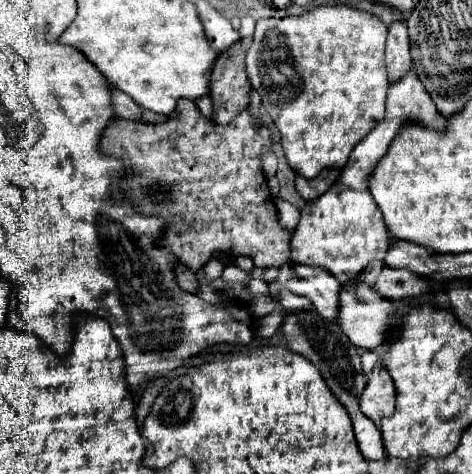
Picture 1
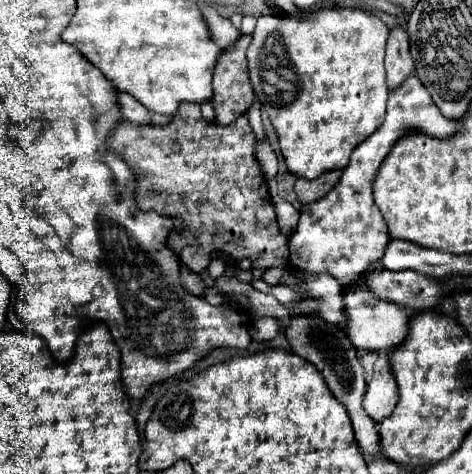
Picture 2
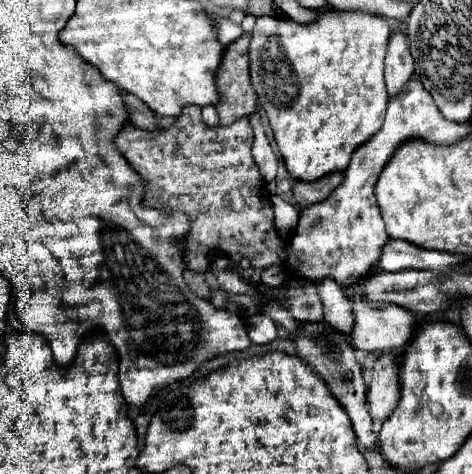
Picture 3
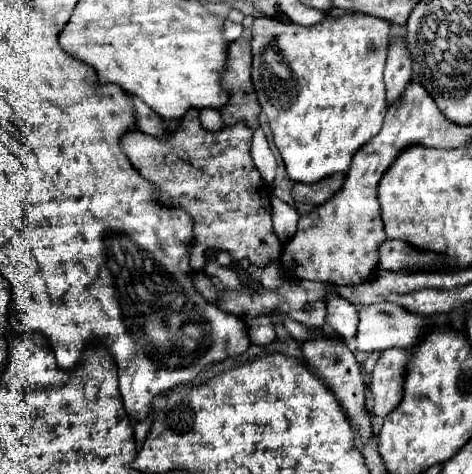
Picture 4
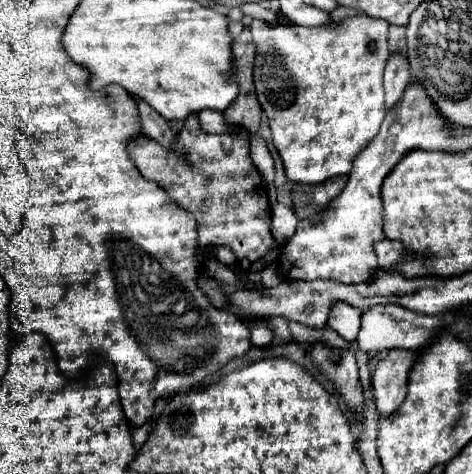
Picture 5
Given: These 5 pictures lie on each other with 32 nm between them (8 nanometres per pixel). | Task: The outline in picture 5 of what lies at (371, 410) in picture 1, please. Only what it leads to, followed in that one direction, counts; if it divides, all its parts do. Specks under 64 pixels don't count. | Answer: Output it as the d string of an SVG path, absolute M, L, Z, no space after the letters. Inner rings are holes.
M388 350L388 354L378 360L372 374L372 394L378 414L388 416L404 402L408 368L414 358L416 354L412 350Z

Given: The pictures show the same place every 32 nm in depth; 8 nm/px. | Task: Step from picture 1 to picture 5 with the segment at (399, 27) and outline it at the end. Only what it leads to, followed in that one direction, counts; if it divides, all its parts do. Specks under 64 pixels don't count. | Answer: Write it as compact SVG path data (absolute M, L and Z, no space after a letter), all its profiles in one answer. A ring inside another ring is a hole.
M392 52L384 70L384 88L386 88L386 108L392 108L406 86L410 84L410 62L402 52Z

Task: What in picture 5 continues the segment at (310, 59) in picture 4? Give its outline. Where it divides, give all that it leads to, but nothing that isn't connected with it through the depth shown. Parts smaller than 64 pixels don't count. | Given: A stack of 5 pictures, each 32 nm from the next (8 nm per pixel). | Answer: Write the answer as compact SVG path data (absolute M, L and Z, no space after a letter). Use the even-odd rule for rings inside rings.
M350 16L344 18L342 22L332 22L332 24L324 24L324 26L316 26L316 28L304 28L304 26L296 26L296 24L276 24L270 26L266 20L252 20L252 38L254 38L254 46L256 46L256 58L254 58L254 86L256 86L256 94L258 94L258 102L262 106L262 110L266 112L268 120L270 120L270 130L272 130L272 140L276 150L280 152L282 160L284 160L284 170L288 180L292 182L302 182L302 184L318 184L324 182L326 178L338 176L338 174L348 174L352 168L352 160L354 156L368 146L368 142L378 134L380 124L386 116L386 106L384 106L384 84L382 84L382 72L386 66L386 60L390 56L388 50L388 22L378 20L378 18L368 18L368 16Z

